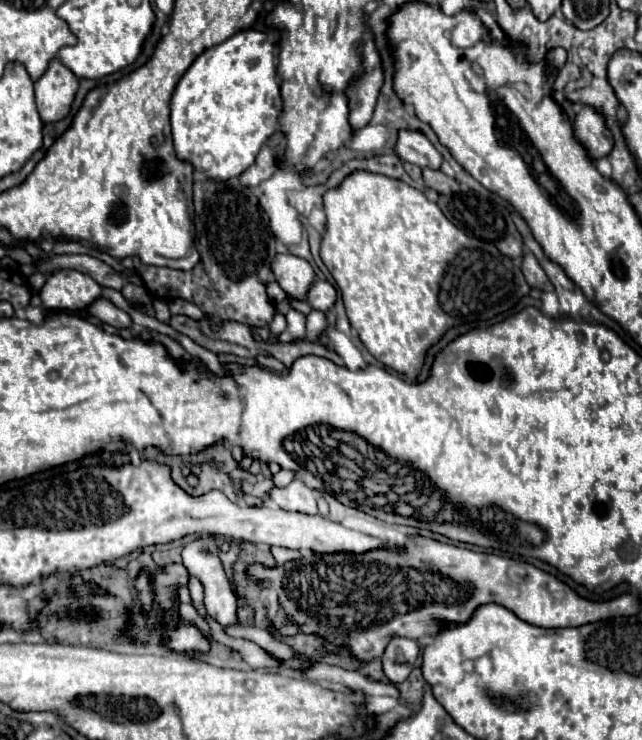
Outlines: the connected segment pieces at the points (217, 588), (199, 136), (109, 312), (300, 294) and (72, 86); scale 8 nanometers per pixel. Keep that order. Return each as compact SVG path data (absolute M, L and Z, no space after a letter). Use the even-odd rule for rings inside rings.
M203 536L203 538L197 538L193 542L189 542L185 548L183 548L183 564L185 568L189 570L189 574L197 576L203 586L205 586L205 606L207 606L207 614L217 620L223 628L227 626L237 626L239 620L237 620L237 598L229 586L229 580L227 580L227 574L221 566L221 560L219 560L219 544L215 542L213 536Z
M241 30L229 40L207 48L183 74L173 98L171 98L171 130L177 158L189 162L195 170L201 170L211 180L229 180L241 176L259 154L261 146L277 130L277 120L281 114L281 92L275 66L275 48L265 32ZM203 154L213 156L209 168L201 166Z
M99 298L93 306L89 306L87 308L87 314L91 314L91 316L95 316L95 318L99 318L101 322L105 322L105 324L111 324L111 326L115 326L115 328L133 328L133 320L131 320L131 316L127 314L127 312L123 312L123 310L119 310L117 306L113 306L109 300L105 300L105 298Z
M277 254L271 268L287 296L301 302L307 300L307 290L311 288L311 282L315 282L315 272L307 260L293 254Z
M53 60L47 72L35 82L35 98L43 122L59 122L69 116L79 80L59 60Z

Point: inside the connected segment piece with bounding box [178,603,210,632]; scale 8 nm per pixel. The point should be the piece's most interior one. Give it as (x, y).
(186, 611)

